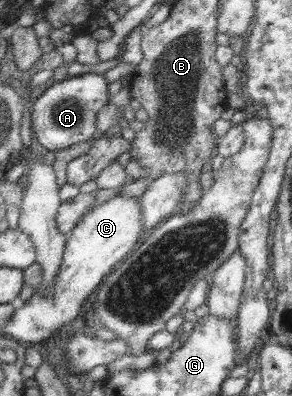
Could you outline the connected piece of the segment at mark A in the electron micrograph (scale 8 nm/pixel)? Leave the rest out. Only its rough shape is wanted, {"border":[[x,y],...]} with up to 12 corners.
{"border":[[102,75],[53,82],[31,127],[49,152],[92,140],[108,103]]}

